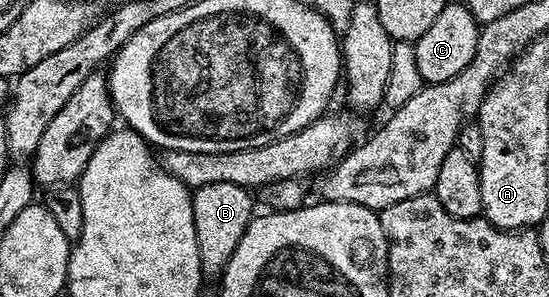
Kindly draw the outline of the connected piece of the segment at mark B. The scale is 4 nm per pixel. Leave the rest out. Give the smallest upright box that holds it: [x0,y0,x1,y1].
[192,182,256,277]

